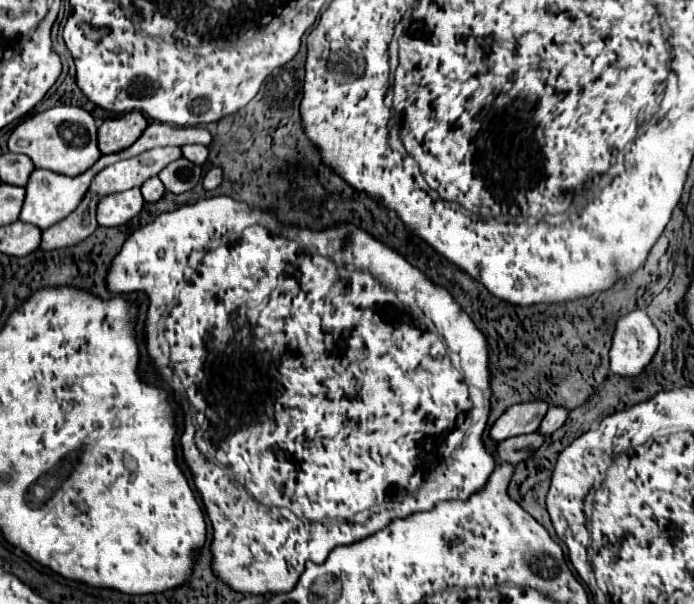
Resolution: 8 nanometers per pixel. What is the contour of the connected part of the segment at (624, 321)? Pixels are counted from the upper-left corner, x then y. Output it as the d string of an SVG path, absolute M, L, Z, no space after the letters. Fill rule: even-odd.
M645 311L623 315L613 333L609 351L611 373L621 377L637 377L653 359L659 347L659 333Z

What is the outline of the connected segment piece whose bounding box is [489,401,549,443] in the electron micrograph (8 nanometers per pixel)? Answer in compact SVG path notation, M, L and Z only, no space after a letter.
M531 401L531 403L519 403L509 407L489 429L489 437L493 441L503 441L515 435L533 433L539 427L539 421L543 419L543 413L547 413L547 403L543 401Z

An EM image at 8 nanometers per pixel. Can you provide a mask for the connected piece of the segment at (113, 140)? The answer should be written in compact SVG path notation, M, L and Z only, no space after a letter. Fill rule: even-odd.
M131 111L117 119L105 119L97 129L97 143L101 153L117 153L119 149L129 147L139 133L147 127L147 119L143 113Z

